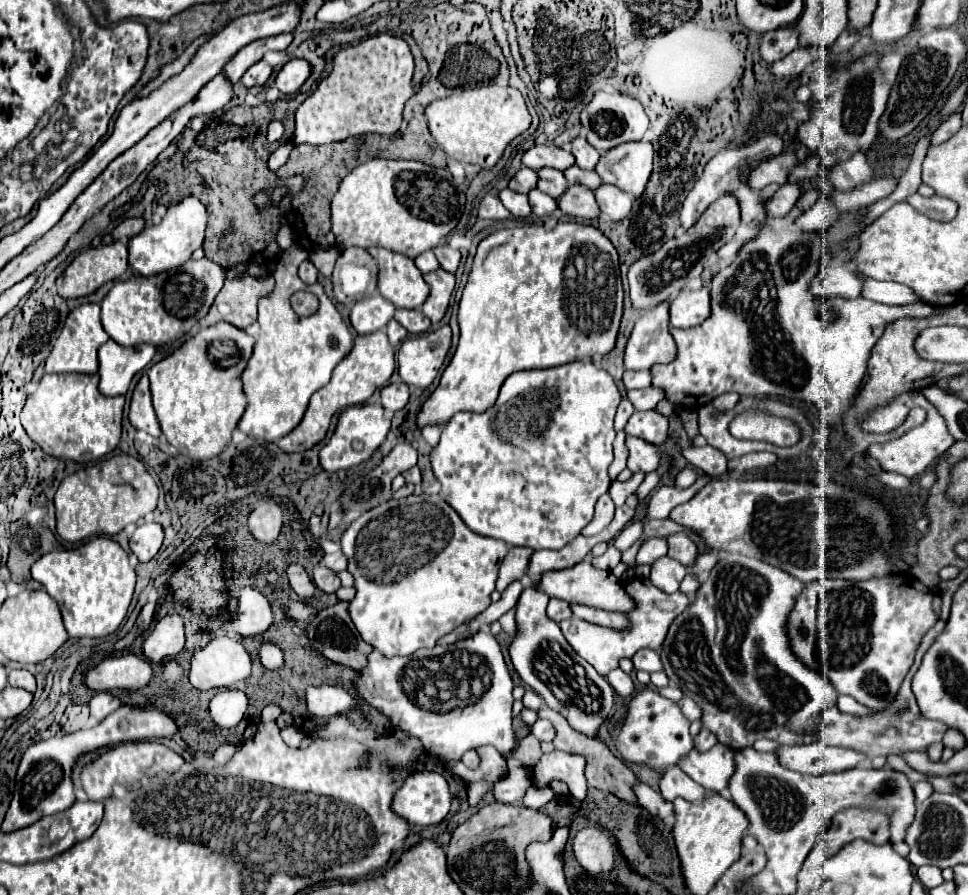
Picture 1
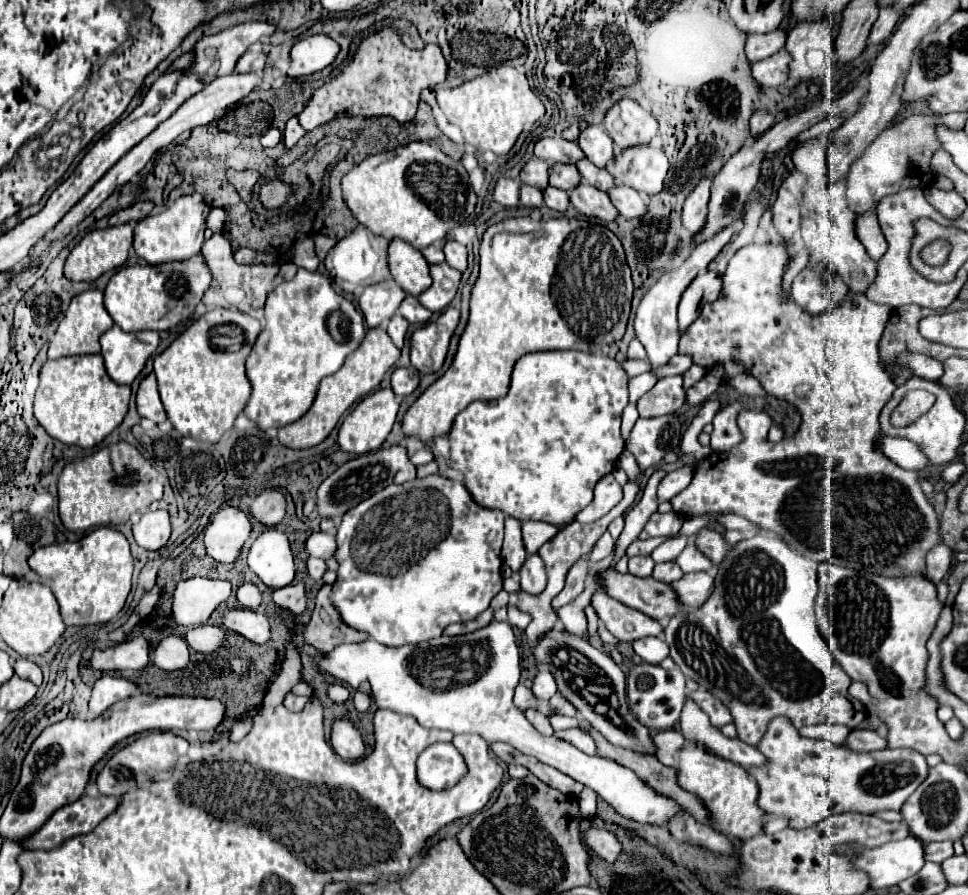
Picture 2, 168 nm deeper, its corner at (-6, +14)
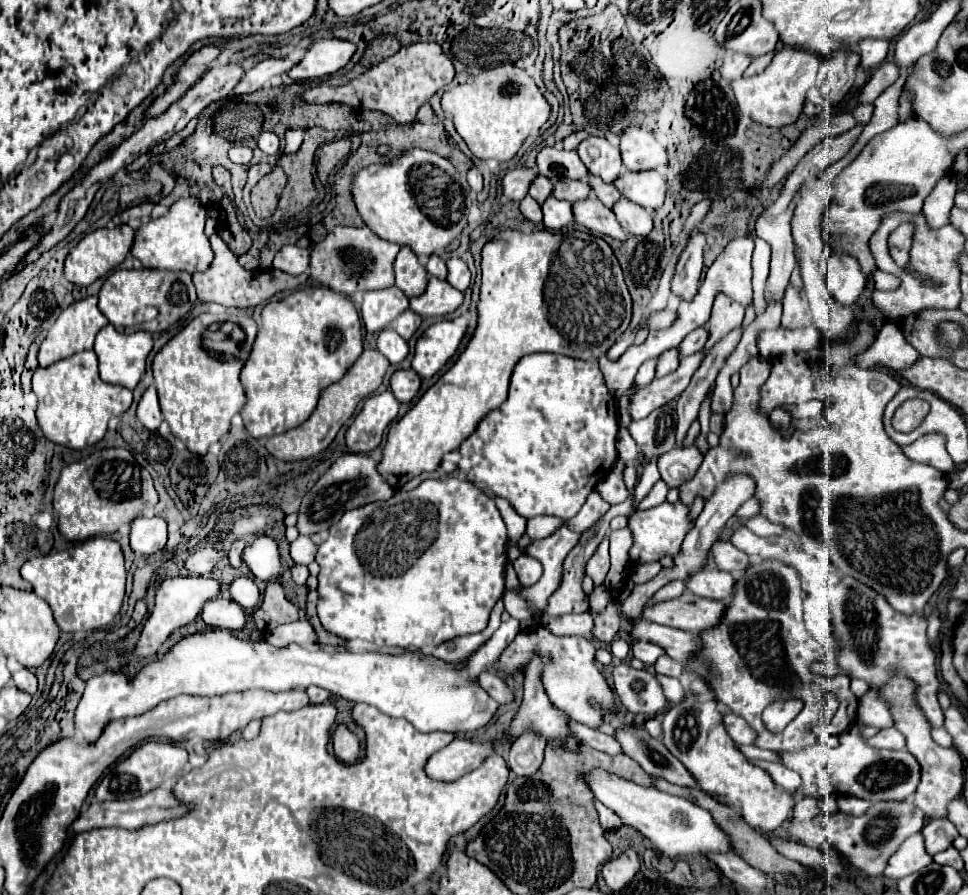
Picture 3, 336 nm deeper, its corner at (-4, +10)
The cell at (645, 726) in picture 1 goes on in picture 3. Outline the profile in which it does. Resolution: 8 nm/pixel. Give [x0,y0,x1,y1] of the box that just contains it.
[612,662,668,718]

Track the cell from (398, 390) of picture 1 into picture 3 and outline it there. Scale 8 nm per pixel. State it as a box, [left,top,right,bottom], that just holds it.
[390,370,420,402]

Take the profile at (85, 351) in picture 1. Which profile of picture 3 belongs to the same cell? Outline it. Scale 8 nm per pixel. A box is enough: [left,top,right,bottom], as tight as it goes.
[38,296,108,368]

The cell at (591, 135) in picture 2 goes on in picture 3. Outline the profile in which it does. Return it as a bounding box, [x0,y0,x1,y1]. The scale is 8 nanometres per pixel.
[578,136,622,182]

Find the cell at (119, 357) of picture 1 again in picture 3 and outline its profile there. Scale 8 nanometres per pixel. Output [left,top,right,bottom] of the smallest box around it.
[94,324,152,390]

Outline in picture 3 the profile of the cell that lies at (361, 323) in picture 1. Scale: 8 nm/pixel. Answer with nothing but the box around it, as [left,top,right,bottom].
[362,286,408,332]

